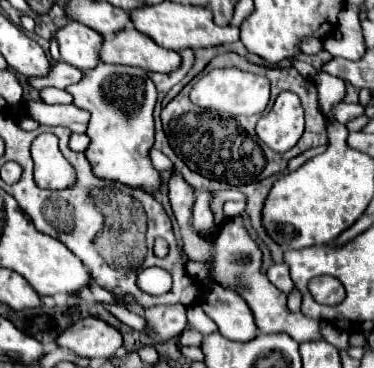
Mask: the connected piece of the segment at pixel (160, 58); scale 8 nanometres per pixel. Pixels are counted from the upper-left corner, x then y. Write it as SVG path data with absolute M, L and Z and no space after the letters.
M133 26L123 28L101 44L99 60L107 64L127 64L151 72L171 72L181 64L177 52L157 46L149 36L137 32Z

